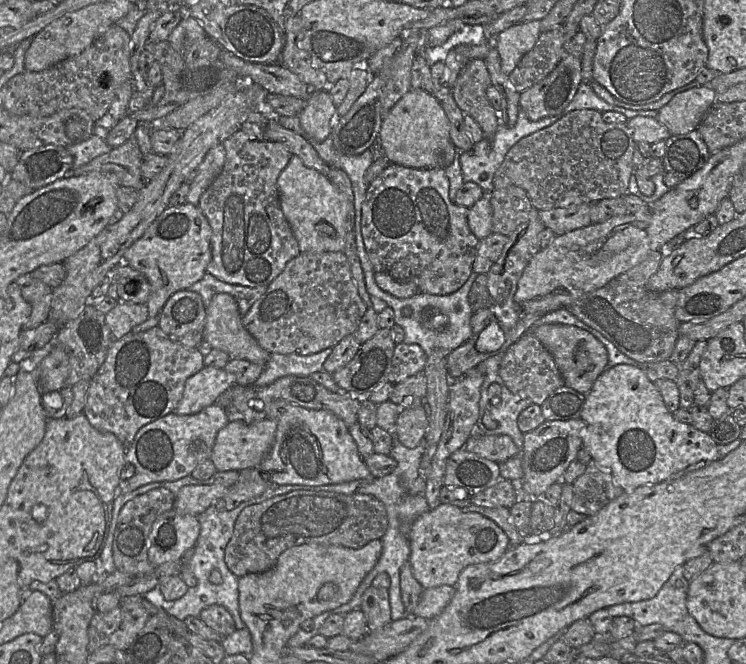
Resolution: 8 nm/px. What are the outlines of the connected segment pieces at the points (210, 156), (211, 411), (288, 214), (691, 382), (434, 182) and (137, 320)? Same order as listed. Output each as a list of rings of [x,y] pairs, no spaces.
[[[221,144],[211,148],[205,155],[203,161],[198,166],[197,176],[190,184],[190,190],[186,196],[186,202],[199,205],[200,197],[221,173],[225,163],[226,152]]]
[[[216,403],[192,415],[179,415],[171,412],[141,427],[132,443],[126,447],[125,460],[135,466],[132,477],[120,480],[118,493],[128,493],[140,486],[161,481],[175,481],[191,475],[201,463],[210,460],[217,433],[229,422],[225,410]]]
[[[293,155],[277,179],[281,210],[298,242],[300,252],[343,252],[348,230],[347,197],[328,176],[306,167]]]
[[[696,341],[687,359],[680,365],[674,380],[680,393],[680,408],[689,410],[694,404],[694,393],[700,378],[700,361],[707,347],[707,341]]]
[[[390,163],[368,185],[366,196],[362,203],[361,232],[366,253],[375,272],[386,273],[399,282],[412,282],[418,287],[420,292],[433,295],[452,294],[465,284],[473,271],[472,265],[476,258],[480,240],[471,232],[468,226],[467,216],[469,208],[456,205],[449,199],[449,187],[450,184],[445,174],[445,168],[414,169],[394,163]]]
[[[118,302],[105,314],[105,322],[115,340],[121,339],[137,326],[149,318],[146,304]]]

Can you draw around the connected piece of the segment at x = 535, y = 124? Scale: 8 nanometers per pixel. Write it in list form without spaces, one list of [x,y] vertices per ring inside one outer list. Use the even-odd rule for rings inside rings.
[[[520,108],[518,119],[513,127],[504,123],[500,113],[498,114],[498,127],[492,138],[484,137],[475,143],[470,151],[460,152],[460,165],[464,182],[474,182],[481,187],[484,193],[490,193],[493,187],[493,176],[502,164],[509,149],[521,138],[528,136],[540,129],[555,123],[563,115],[549,116],[537,121],[530,120],[526,113]]]

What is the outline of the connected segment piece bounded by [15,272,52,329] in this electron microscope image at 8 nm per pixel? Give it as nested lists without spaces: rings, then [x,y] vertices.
[[[31,272],[18,277],[15,282],[22,297],[31,305],[32,310],[23,329],[39,326],[48,320],[52,301],[52,288],[35,278]]]

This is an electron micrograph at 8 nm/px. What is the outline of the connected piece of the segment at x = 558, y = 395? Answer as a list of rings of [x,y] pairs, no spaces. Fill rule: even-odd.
[[[566,385],[556,389],[540,406],[546,421],[579,419],[585,395]]]

